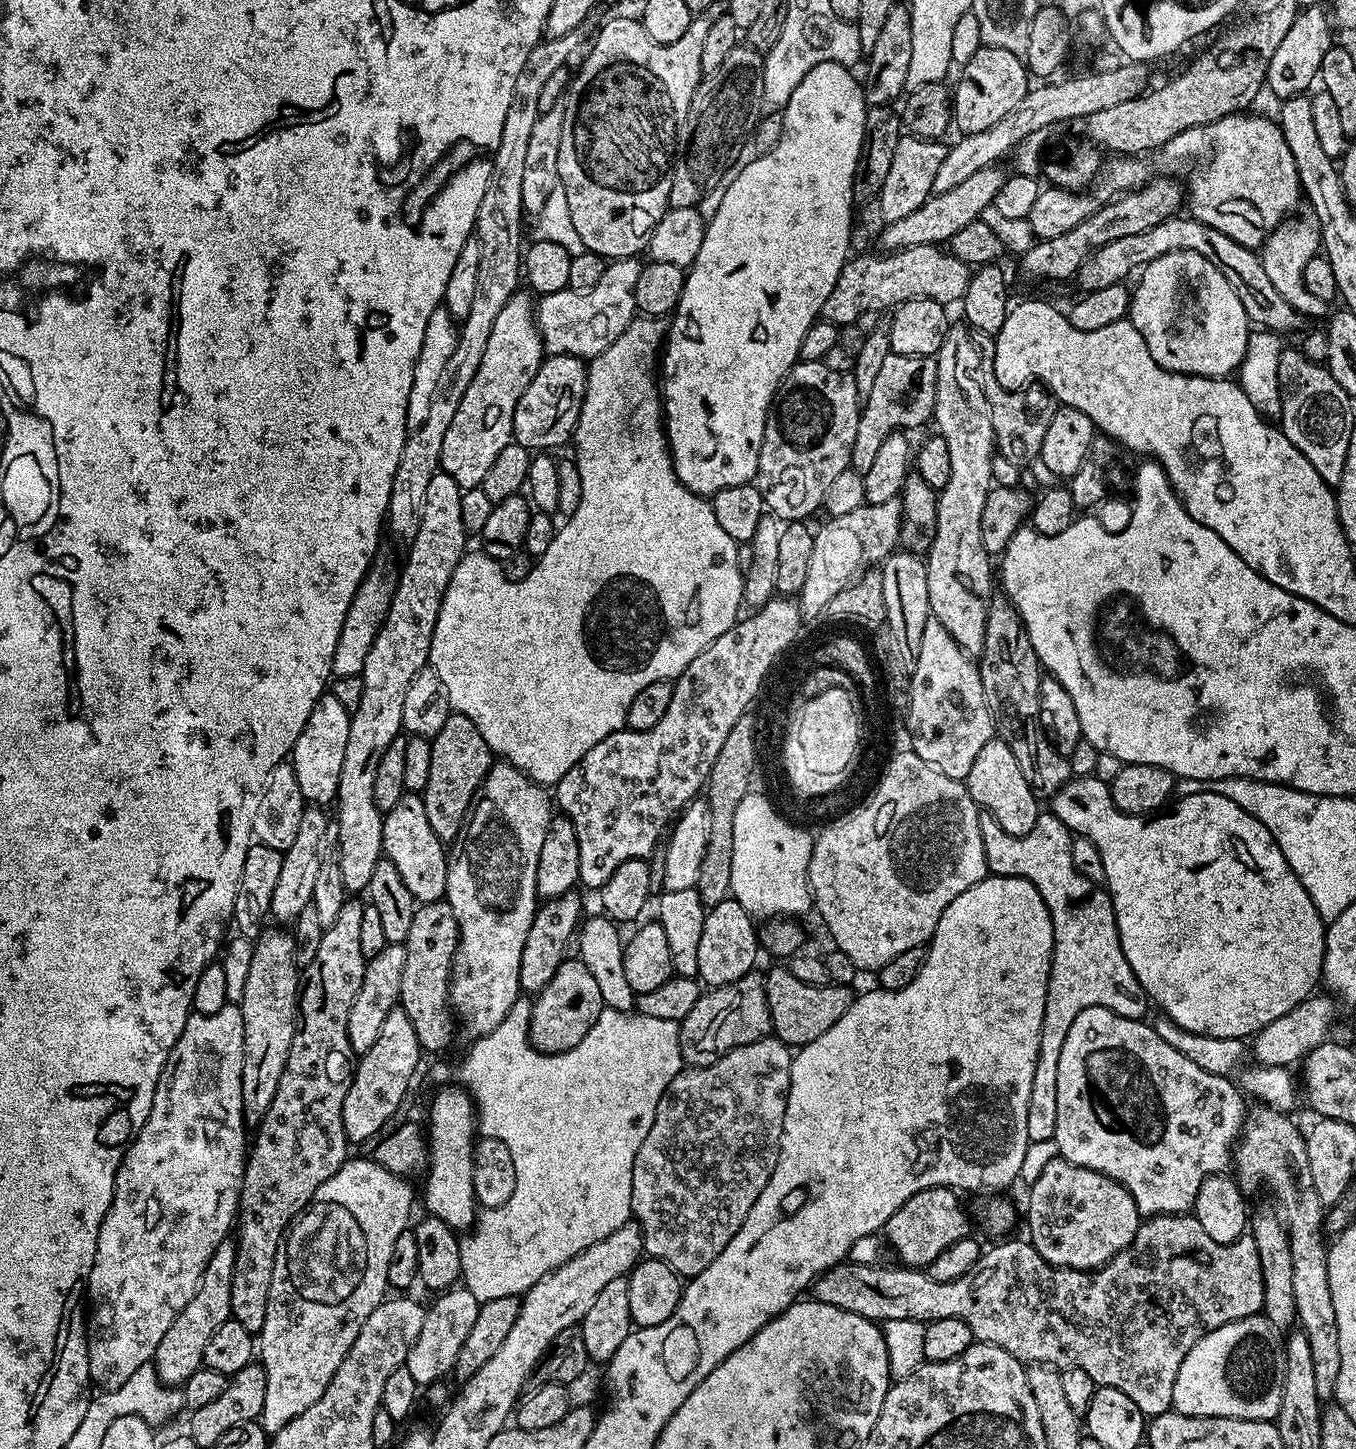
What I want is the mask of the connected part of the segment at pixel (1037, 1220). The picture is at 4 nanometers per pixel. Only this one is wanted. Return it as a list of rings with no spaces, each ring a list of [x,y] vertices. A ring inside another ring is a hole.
[[[1057,1158],[1046,1162],[1042,1174],[1031,1181],[1028,1192],[1028,1233],[1027,1239],[1050,1262],[1053,1268],[1082,1268],[1095,1270],[1107,1260],[1113,1260],[1138,1234],[1142,1219],[1138,1206],[1126,1186],[1098,1170],[1071,1164],[1069,1160]]]

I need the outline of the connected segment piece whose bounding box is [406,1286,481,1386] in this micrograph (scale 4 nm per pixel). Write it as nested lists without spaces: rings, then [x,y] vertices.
[[[453,1286],[437,1295],[431,1305],[427,1305],[422,1322],[422,1330],[418,1338],[410,1346],[406,1367],[410,1370],[414,1382],[418,1386],[427,1386],[445,1379],[447,1372],[456,1367],[456,1359],[462,1350],[462,1342],[466,1342],[466,1334],[474,1327],[474,1318],[478,1318],[481,1301],[470,1294],[463,1286]]]

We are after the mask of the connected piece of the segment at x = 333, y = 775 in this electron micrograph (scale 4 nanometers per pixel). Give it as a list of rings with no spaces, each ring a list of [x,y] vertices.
[[[331,694],[319,696],[306,726],[298,734],[290,753],[290,763],[305,801],[312,806],[331,805],[338,794],[338,778],[342,778],[342,762],[346,755],[346,741],[350,738],[351,715]]]

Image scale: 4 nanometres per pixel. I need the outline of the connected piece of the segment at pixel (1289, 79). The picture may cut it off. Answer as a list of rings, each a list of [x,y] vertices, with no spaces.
[[[1313,2],[1308,8],[1301,8],[1294,18],[1294,26],[1286,30],[1286,38],[1282,38],[1278,50],[1274,50],[1274,58],[1270,58],[1270,70],[1266,81],[1267,91],[1280,96],[1281,101],[1289,100],[1292,96],[1303,96],[1309,91],[1312,80],[1319,77],[1322,57],[1326,50],[1334,47],[1332,40],[1333,21],[1330,19],[1330,12],[1320,2]]]

